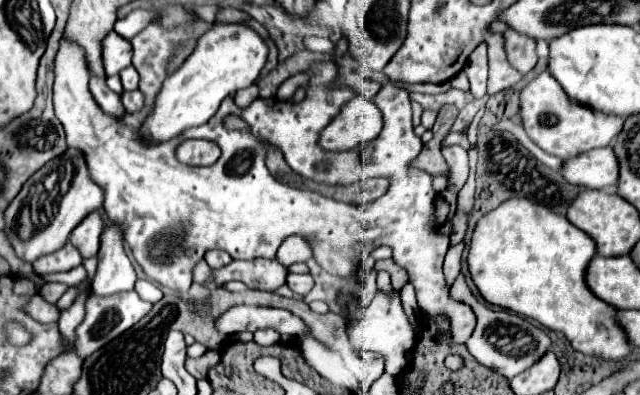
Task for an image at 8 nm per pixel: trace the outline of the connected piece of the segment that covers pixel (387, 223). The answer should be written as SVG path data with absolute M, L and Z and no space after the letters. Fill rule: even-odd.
M199 20L195 26L189 28L173 28L165 30L157 24L149 24L145 30L141 30L133 40L133 66L139 72L139 90L145 96L145 108L141 112L125 114L121 120L113 120L111 116L105 116L101 108L97 108L97 102L93 100L89 92L89 64L85 60L85 50L71 42L67 36L61 38L59 52L55 56L55 82L53 82L53 106L55 106L55 116L65 128L67 134L67 144L81 150L85 156L85 162L89 162L89 176L93 176L95 184L101 184L105 188L105 202L103 210L111 220L117 220L125 224L125 242L129 244L133 258L137 264L143 268L145 276L173 292L187 292L191 286L191 272L193 266L205 256L207 250L225 250L233 260L255 260L255 258L275 258L277 248L287 236L303 236L311 244L313 258L315 262L329 274L339 276L339 278L355 278L361 274L361 260L369 256L375 248L379 246L389 246L393 248L393 258L399 266L409 270L411 282L415 286L416 299L419 308L423 310L425 316L445 316L449 318L449 344L463 344L467 342L469 334L475 328L475 314L471 312L469 306L463 306L461 302L457 304L455 300L449 300L449 286L445 284L443 276L443 258L449 248L449 238L441 236L439 232L433 232L429 228L433 210L435 210L435 192L431 188L431 176L425 170L411 168L411 162L417 158L417 154L423 148L421 138L413 132L413 122L411 122L411 100L409 92L405 88L399 88L395 84L383 84L381 90L371 98L371 102L379 108L383 114L383 130L375 140L369 140L365 144L359 144L359 148L347 150L347 152L323 152L317 146L317 136L319 132L337 116L341 106L347 104L353 96L357 96L357 90L351 86L339 86L337 76L339 68L333 60L327 62L315 62L309 68L309 82L305 84L305 98L299 104L291 102L279 102L275 98L257 98L253 100L247 108L239 108L231 96L227 96L221 102L219 112L205 122L199 128L185 130L177 138L163 142L163 144L143 144L137 138L137 130L141 126L141 120L151 112L153 102L157 92L161 90L163 80L167 78L167 60L171 58L171 50L175 44L183 44L193 36L203 36L207 32L209 24ZM227 114L241 114L241 118L251 126L253 132L231 132L223 126L223 118ZM189 138L207 138L219 144L221 156L213 166L201 168L201 166L187 166L181 164L175 158L175 148L189 140ZM267 140L269 144L275 144L281 148L285 162L295 170L297 174L305 178L317 178L319 182L325 184L353 184L363 178L389 178L389 188L387 192L371 202L369 206L357 206L357 204L345 204L345 202L335 202L331 198L325 198L321 194L313 194L309 190L297 190L289 188L281 182L277 182L265 162L263 162L263 150L259 150L259 142ZM325 162L327 168L319 170L317 164Z

